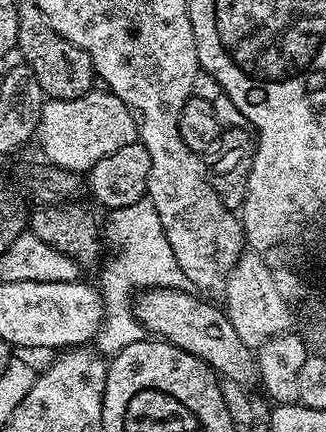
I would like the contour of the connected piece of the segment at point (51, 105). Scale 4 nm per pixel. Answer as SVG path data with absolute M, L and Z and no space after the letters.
M98 88L72 100L56 98L47 101L38 122L36 138L42 141L45 159L51 165L62 170L86 172L104 156L112 156L112 152L139 141L140 122L124 100L109 89Z

